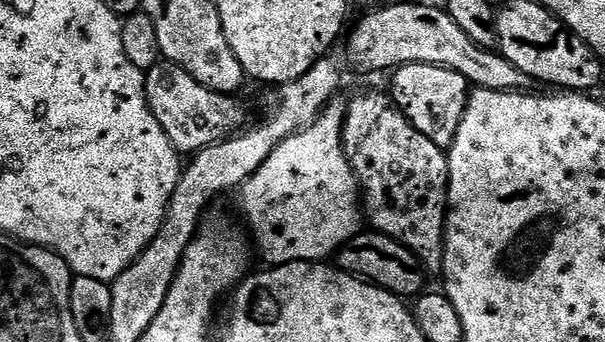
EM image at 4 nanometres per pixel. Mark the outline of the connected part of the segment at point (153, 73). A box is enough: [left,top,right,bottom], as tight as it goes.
[144,60,249,156]

